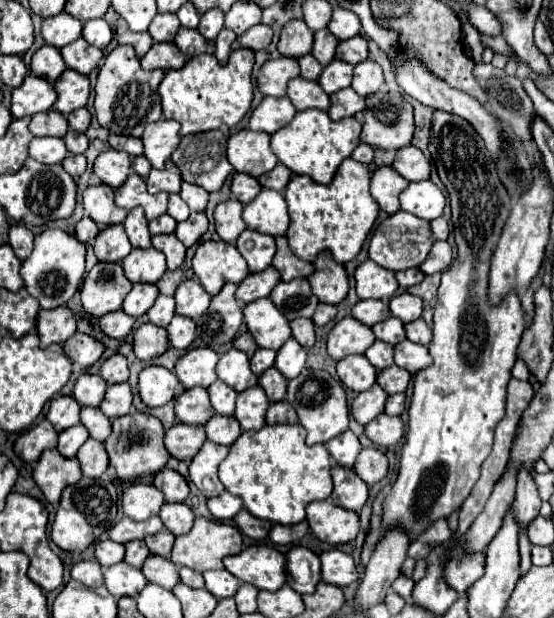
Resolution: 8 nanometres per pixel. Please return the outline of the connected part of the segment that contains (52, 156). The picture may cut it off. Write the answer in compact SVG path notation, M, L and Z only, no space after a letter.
M34 137L28 149L30 149L32 159L42 161L46 165L62 163L68 153L68 151L64 151L64 141L54 139L54 137Z

